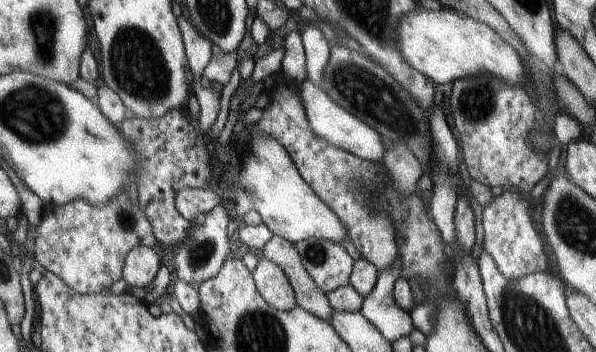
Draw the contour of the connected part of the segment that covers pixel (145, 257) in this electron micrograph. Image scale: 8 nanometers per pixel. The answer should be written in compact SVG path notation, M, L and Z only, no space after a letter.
M145 246L133 248L127 253L122 268L122 278L127 284L148 288L157 276L161 260L155 250Z

